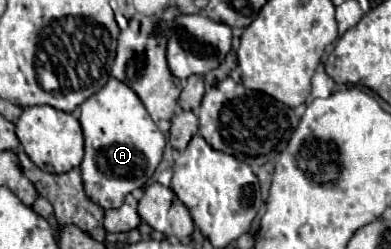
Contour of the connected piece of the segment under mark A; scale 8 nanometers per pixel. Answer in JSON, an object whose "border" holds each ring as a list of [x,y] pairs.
{"border":[[[115,78],[81,104],[79,122],[85,134],[85,158],[81,162],[85,194],[105,210],[119,208],[131,190],[143,188],[153,176],[161,162],[165,136],[147,114],[139,96]]]}

